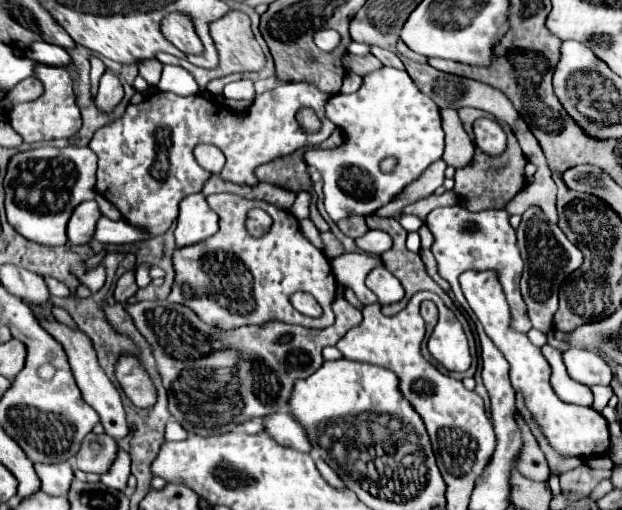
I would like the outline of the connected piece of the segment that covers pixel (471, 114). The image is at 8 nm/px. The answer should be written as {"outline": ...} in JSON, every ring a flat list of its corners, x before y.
{"outline":[[460,108,457,110,460,119,462,120,464,129,471,138,474,138,473,123,479,118,479,113,484,113,479,109]]}

